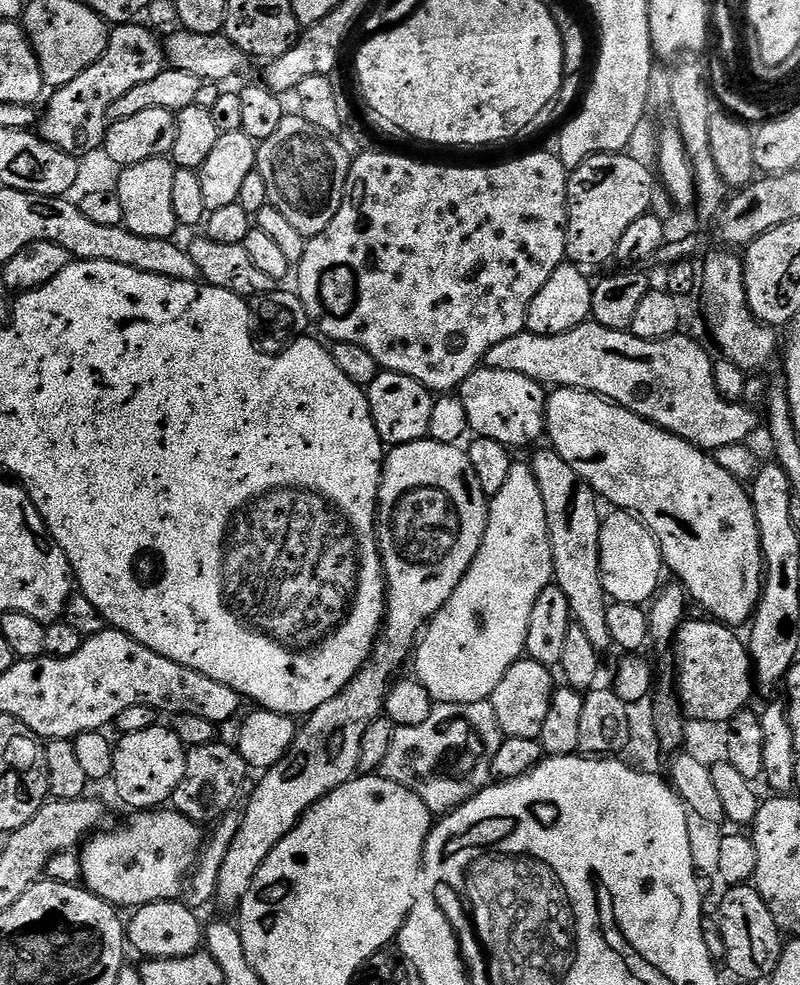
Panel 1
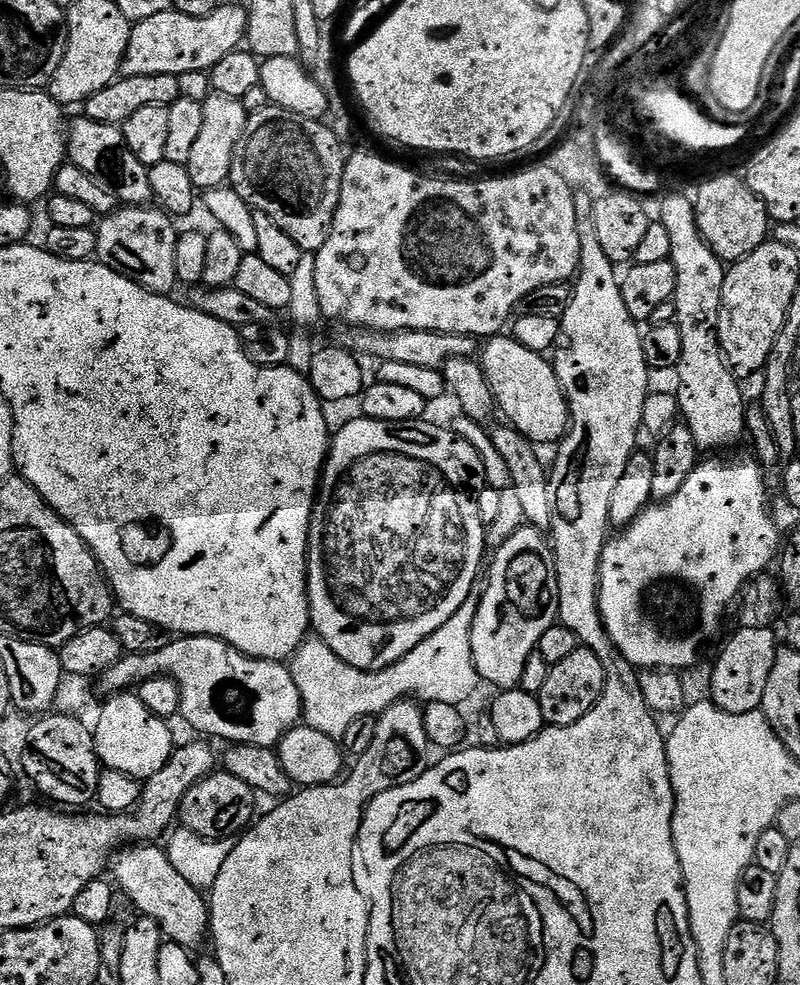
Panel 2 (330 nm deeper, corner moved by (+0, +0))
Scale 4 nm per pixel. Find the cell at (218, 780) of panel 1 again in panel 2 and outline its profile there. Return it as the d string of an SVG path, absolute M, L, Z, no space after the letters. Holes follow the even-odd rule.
M217 770L211 776L199 780L186 792L186 798L182 798L178 820L183 827L194 830L194 834L202 838L227 840L243 833L253 823L257 815L256 800L257 793L246 786L242 778L234 778L234 774Z

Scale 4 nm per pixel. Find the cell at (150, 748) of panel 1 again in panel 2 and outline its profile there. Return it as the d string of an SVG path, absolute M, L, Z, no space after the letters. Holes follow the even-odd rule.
M112 694L104 700L102 718L94 730L96 753L101 765L110 770L122 770L141 782L149 780L172 757L174 743L169 721L155 716L136 694Z

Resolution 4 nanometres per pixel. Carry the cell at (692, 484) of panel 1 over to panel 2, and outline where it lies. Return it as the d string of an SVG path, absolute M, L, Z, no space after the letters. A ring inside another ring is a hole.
M497 334L485 344L488 345L485 348L483 345L478 359L484 368L497 409L501 413L504 411L503 419L533 444L559 445L568 432L570 417L568 399L564 397L556 377L553 361L539 352L526 350L526 346L508 334Z

